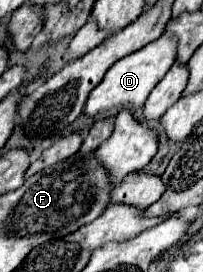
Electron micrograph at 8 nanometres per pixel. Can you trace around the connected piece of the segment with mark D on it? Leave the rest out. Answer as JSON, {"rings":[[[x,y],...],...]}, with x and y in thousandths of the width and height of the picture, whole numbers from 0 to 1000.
{"rings":[[[798,129],[768,151],[729,158],[690,188],[670,188],[650,202],[621,202],[611,217],[562,232],[522,261],[512,290],[443,335],[433,371],[414,386],[414,423],[473,430],[483,415],[532,408],[532,401],[571,401],[571,393],[591,393],[591,401],[611,401],[611,393],[690,401],[700,379],[719,371],[719,357],[739,349],[739,335],[768,320],[768,305],[847,246],[857,210],[867,210],[867,143],[857,136],[818,136],[818,129]]]}

